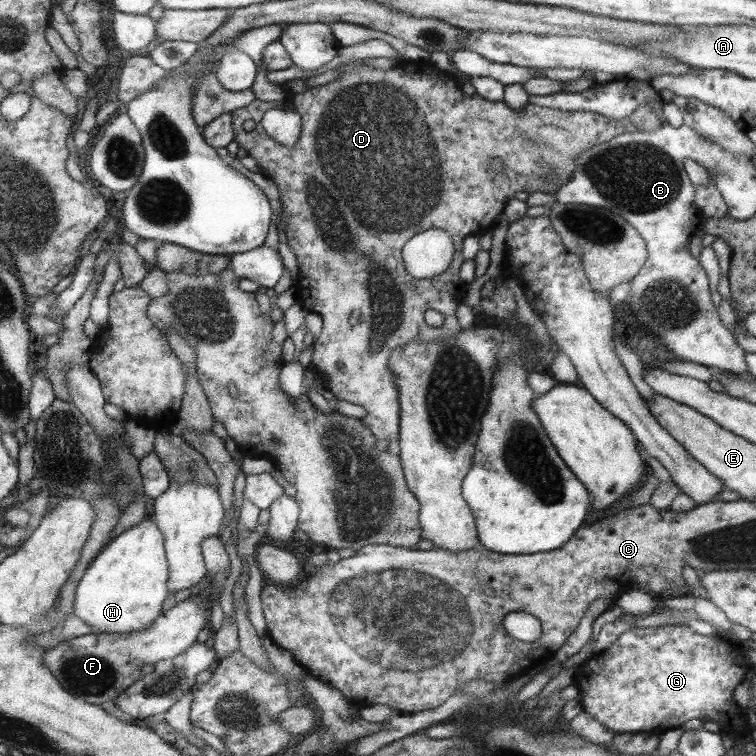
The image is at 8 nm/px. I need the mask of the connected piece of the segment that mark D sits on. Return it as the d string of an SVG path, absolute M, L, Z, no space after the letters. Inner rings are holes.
M362 60L351 62L351 64L344 64L345 66L355 65L350 71L342 73L338 79L326 83L326 85L312 87L311 89L302 92L294 93L286 90L287 98L282 102L252 102L248 107L242 108L239 111L233 111L233 134L234 139L238 145L246 149L247 156L252 156L256 162L260 172L264 177L273 180L279 190L279 196L282 202L284 216L282 219L286 221L284 224L284 231L288 238L288 246L294 250L298 264L300 264L300 280L298 280L298 294L297 302L308 310L310 313L318 314L323 320L323 329L320 336L316 337L316 342L312 345L314 353L312 354L311 365L319 374L322 374L325 381L325 389L334 393L334 396L341 401L352 402L361 406L366 410L366 417L361 420L375 433L376 440L396 440L399 438L399 420L402 418L402 404L399 400L399 384L391 370L392 354L396 352L396 348L404 346L408 341L434 341L442 337L450 337L463 330L458 322L456 316L458 305L463 302L463 296L468 290L469 284L459 278L459 270L462 263L465 261L463 257L463 241L470 237L470 234L482 228L488 228L494 218L498 214L502 214L504 206L507 206L508 201L514 197L516 192L526 191L528 193L541 191L556 194L564 184L570 181L574 176L576 165L578 165L578 158L584 154L588 149L596 146L602 146L608 143L614 137L624 133L634 132L652 132L662 127L663 122L659 120L656 112L650 106L641 106L634 114L627 118L620 120L610 120L606 116L599 113L587 111L558 111L550 108L543 108L539 105L528 104L524 110L512 110L510 106L503 101L488 101L483 97L465 95L462 91L462 84L458 75L454 75L443 69L437 67L428 60L422 61L404 61L398 63L396 66L388 71L370 67L370 65L359 64ZM270 109L284 109L298 113L301 117L302 133L300 134L298 143L294 147L288 147L278 144L270 136L262 132L261 120L266 111ZM246 120L254 120L256 122L258 131L246 132L243 130L243 124ZM488 158L501 158L504 162L506 171L497 172L492 170L490 160ZM555 172L557 178L548 180L547 174ZM429 228L439 228L448 232L451 235L453 244L455 246L455 253L453 254L453 261L446 271L432 279L414 279L405 270L402 258L402 248L404 244L420 232L425 232ZM408 310L416 310L416 312L426 312L426 310L437 310L444 316L444 324L440 326L440 330L436 327L430 328L424 322L424 314L398 314L398 312L408 312Z

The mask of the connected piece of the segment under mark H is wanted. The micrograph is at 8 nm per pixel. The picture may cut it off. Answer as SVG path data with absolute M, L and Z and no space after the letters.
M144 517L100 551L80 584L76 615L92 623L100 633L132 633L152 626L169 592L166 555L164 533L155 517Z

